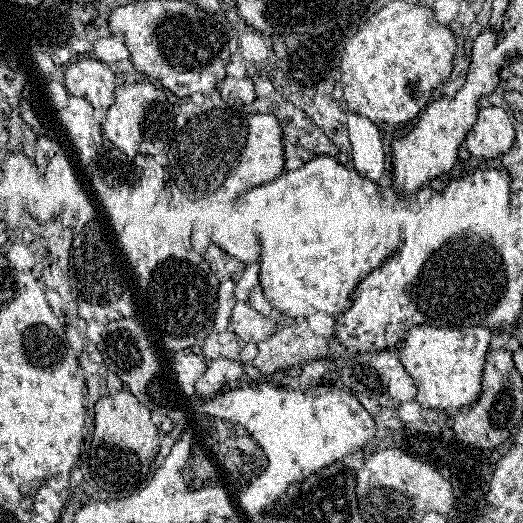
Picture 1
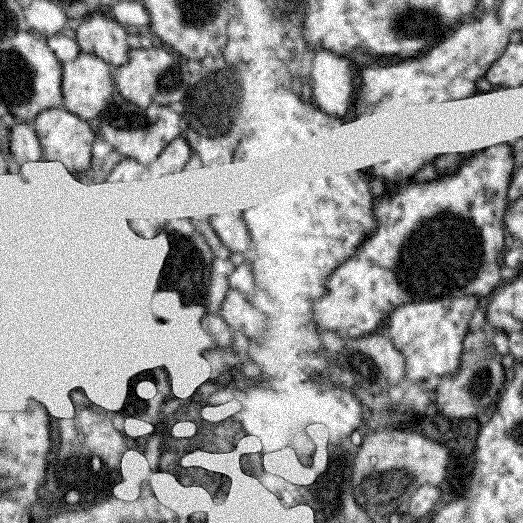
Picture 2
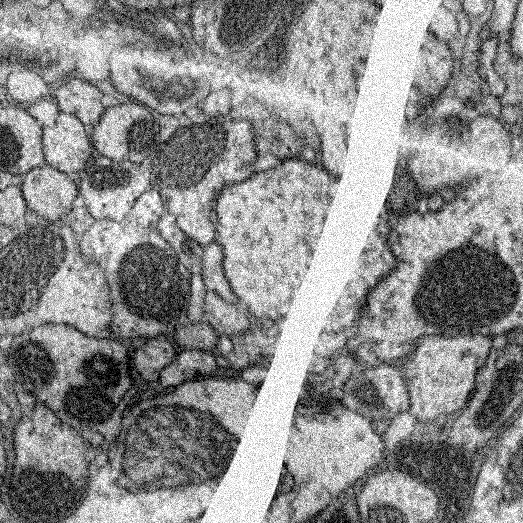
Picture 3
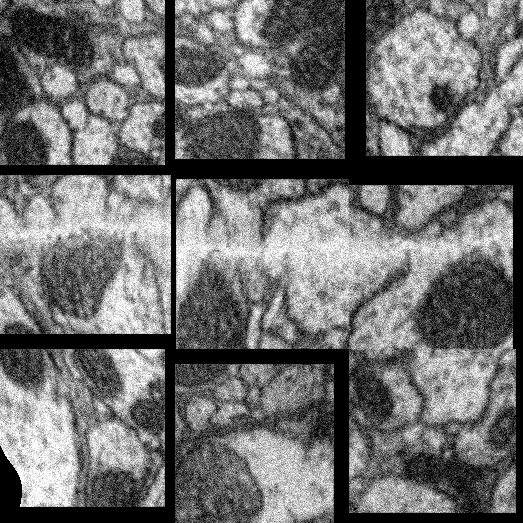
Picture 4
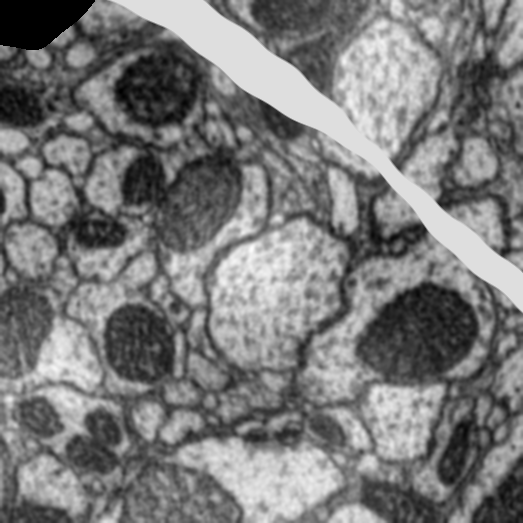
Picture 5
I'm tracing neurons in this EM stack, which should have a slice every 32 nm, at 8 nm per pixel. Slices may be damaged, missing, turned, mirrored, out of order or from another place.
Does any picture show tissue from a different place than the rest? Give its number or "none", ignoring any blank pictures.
none

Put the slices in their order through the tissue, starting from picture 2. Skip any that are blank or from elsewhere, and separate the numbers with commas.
2, 4, 1, 5, 3

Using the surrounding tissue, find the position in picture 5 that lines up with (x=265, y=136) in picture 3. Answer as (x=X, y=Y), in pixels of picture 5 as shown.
(x=281, y=187)

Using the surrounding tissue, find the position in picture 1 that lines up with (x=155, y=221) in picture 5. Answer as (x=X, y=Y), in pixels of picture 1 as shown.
(x=167, y=162)

